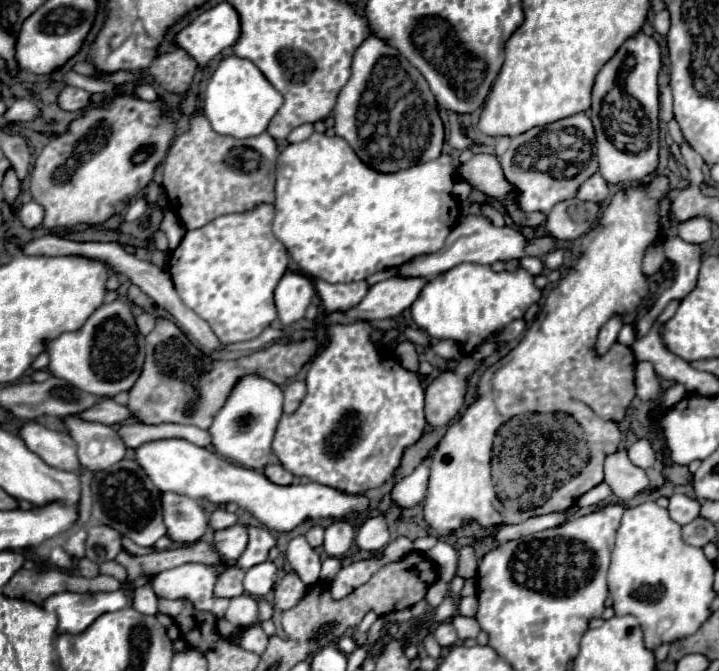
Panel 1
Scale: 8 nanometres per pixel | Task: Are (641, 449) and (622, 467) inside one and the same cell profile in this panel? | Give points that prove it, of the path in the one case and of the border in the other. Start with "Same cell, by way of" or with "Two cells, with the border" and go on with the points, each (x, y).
Two cells, with the border (626, 448), (626, 451), (631, 462), (635, 466), (638, 466), (639, 468), (642, 468), (643, 470), (647, 471)

